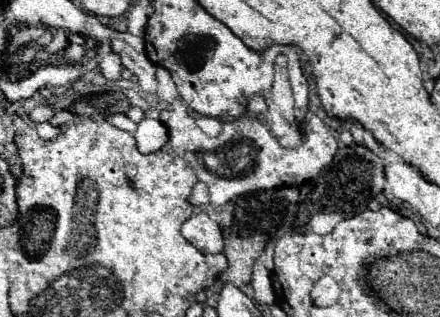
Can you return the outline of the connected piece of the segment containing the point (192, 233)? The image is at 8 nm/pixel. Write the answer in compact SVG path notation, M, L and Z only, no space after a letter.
M206 213L192 215L182 225L182 235L188 243L192 243L202 253L222 253L224 251L224 239L220 235L218 223L212 221Z

